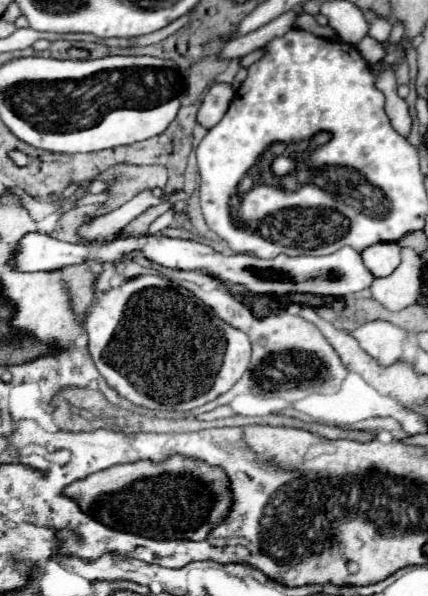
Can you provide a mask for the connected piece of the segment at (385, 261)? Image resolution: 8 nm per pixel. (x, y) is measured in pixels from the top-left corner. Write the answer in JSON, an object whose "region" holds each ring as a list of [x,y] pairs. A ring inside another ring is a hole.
{"region":[[[377,243],[365,249],[361,257],[375,277],[387,277],[401,263],[401,247],[397,243]]]}

